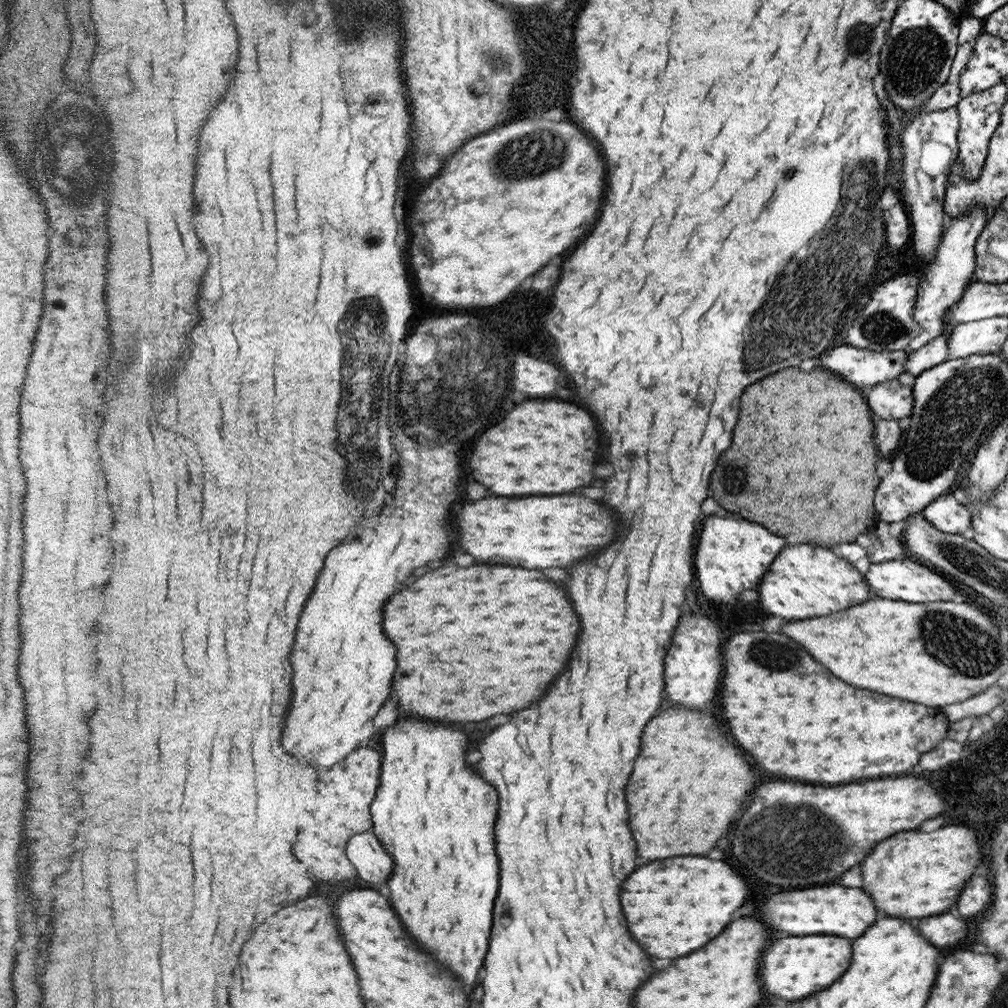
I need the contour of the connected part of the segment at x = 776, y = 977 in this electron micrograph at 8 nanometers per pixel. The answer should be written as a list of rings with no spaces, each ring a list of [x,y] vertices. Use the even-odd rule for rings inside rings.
[[[810,936],[810,938],[782,938],[774,940],[766,948],[766,958],[762,958],[762,978],[770,994],[786,1000],[802,1000],[814,992],[820,992],[834,984],[850,966],[852,946],[848,938],[832,936]]]

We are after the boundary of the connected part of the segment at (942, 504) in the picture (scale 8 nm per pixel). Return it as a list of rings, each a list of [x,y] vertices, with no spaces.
[[[952,494],[937,498],[921,513],[938,530],[948,534],[962,535],[972,524],[971,511]]]

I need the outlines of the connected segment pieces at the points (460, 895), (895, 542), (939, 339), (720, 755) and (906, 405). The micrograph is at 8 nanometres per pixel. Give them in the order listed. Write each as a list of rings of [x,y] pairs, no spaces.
[[[398,718],[396,720],[396,724],[392,726],[392,728],[388,728],[386,730],[386,736],[384,736],[384,750],[386,750],[386,774],[382,773],[381,776],[381,788],[380,792],[377,794],[377,801],[373,803],[373,817],[375,822],[374,830],[378,835],[378,838],[381,838],[382,842],[386,842],[386,850],[394,850],[394,852],[390,852],[390,854],[394,854],[394,862],[398,862],[398,866],[400,868],[396,868],[394,870],[394,878],[390,878],[390,882],[388,882],[388,888],[390,888],[390,896],[392,896],[392,900],[390,902],[394,902],[394,910],[398,910],[400,912],[400,916],[398,918],[402,918],[402,924],[410,930],[410,934],[414,934],[414,938],[418,938],[418,942],[420,944],[424,944],[424,950],[426,950],[426,944],[428,944],[428,952],[440,962],[440,964],[444,964],[446,968],[450,968],[452,972],[458,972],[458,978],[462,978],[462,982],[466,982],[466,994],[474,988],[474,984],[476,984],[476,980],[478,980],[478,970],[480,970],[480,964],[482,964],[482,958],[486,956],[486,950],[488,950],[488,940],[490,940],[490,928],[492,928],[492,906],[494,906],[494,898],[496,898],[496,894],[498,894],[498,856],[496,856],[496,852],[494,852],[494,822],[496,822],[496,812],[498,812],[498,794],[496,794],[496,790],[494,790],[494,786],[490,786],[484,778],[480,778],[468,764],[466,764],[466,760],[464,760],[464,756],[466,756],[466,734],[462,732],[462,728],[460,726],[454,726],[454,724],[440,724],[440,722],[430,722],[430,720],[420,720],[420,718]]]
[[[878,522],[877,528],[870,534],[876,536],[876,542],[865,548],[870,562],[881,563],[907,556],[902,539],[894,538],[890,533],[890,523]]]
[[[941,334],[927,342],[921,349],[912,351],[905,362],[905,372],[917,377],[928,368],[945,361],[948,356],[948,336]]]
[[[668,708],[646,724],[642,736],[642,750],[634,764],[634,772],[626,786],[630,830],[638,842],[638,856],[648,860],[660,860],[670,856],[702,854],[706,856],[716,842],[730,830],[746,804],[752,788],[756,786],[756,774],[744,760],[742,752],[728,738],[720,720],[700,710]]]
[[[898,378],[874,386],[868,398],[870,406],[874,406],[874,414],[882,420],[906,423],[912,419],[914,406],[912,387],[903,385]]]

